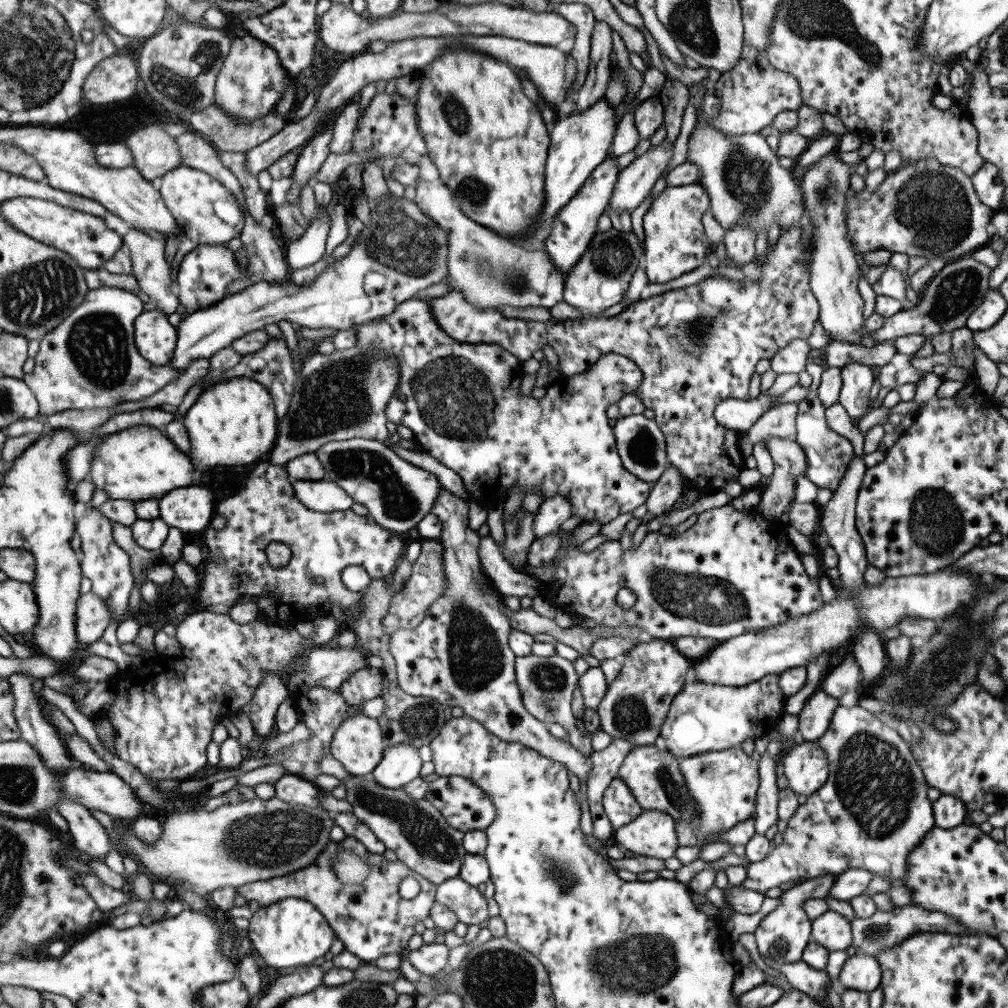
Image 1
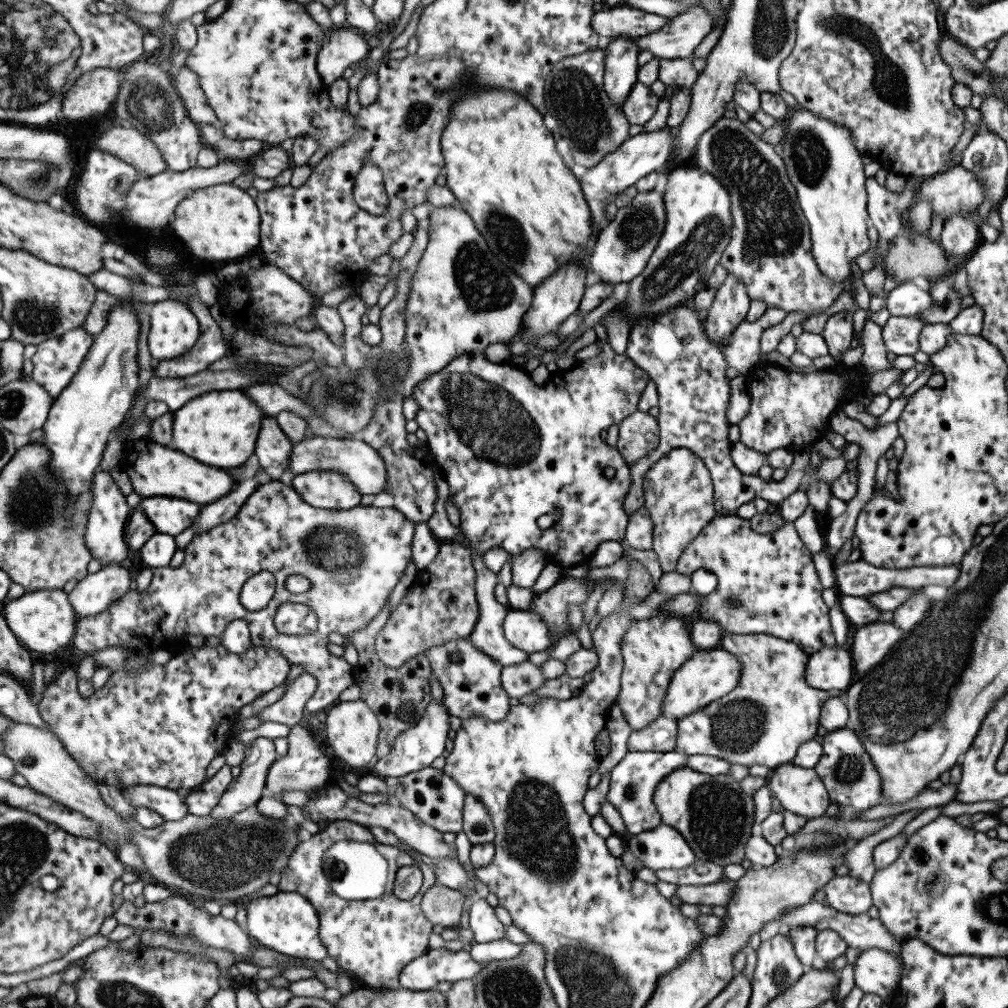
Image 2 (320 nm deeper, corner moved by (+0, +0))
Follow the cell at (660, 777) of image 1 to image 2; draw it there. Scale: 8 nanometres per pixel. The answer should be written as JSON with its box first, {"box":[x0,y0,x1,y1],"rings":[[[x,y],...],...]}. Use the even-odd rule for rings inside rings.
{"box":[652,763,752,867],"rings":[[[685,763],[655,787],[652,801],[660,822],[673,828],[691,847],[697,859],[720,867],[744,859],[745,843],[752,834],[752,795],[745,794],[731,775],[709,776],[691,770]]]}

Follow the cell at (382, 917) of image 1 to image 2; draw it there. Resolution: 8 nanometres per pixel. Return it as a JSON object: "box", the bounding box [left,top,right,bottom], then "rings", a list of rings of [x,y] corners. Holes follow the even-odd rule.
{"box":[277,820,435,990],"rings":[[[345,820],[328,822],[323,830],[313,833],[308,840],[297,845],[290,858],[291,863],[281,874],[277,890],[291,891],[307,897],[317,913],[319,942],[327,950],[327,957],[337,963],[340,971],[351,972],[367,988],[397,990],[400,987],[398,976],[401,969],[429,949],[427,937],[431,934],[432,924],[423,916],[420,902],[423,893],[435,884],[434,872],[428,865],[414,860],[397,847],[383,846],[383,856],[392,866],[384,891],[377,898],[343,900],[331,892],[321,868],[321,855],[340,840],[368,842],[372,845],[376,843],[367,827]],[[415,861],[422,872],[422,885],[411,899],[397,899],[391,891],[394,868],[411,866]]]}

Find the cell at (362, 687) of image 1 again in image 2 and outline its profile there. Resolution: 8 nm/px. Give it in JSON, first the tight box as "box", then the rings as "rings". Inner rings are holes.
{"box":[73,480,414,715],"rings":[[[273,480],[271,483],[265,484],[265,486],[260,486],[257,489],[255,494],[252,494],[249,497],[249,500],[239,509],[237,516],[232,518],[229,522],[225,524],[220,524],[207,532],[202,532],[194,538],[189,546],[186,546],[186,557],[184,563],[181,566],[175,567],[161,567],[154,570],[154,576],[151,580],[151,584],[146,591],[141,592],[140,590],[133,589],[126,594],[120,601],[114,602],[107,611],[96,614],[95,616],[85,617],[78,621],[78,630],[76,631],[75,638],[73,640],[73,645],[75,648],[81,650],[81,652],[87,654],[92,654],[100,650],[105,650],[111,646],[123,646],[125,649],[133,650],[128,654],[127,664],[124,664],[124,670],[127,673],[135,673],[136,670],[140,668],[148,668],[149,666],[154,666],[153,660],[151,660],[151,654],[155,650],[172,650],[177,651],[181,647],[187,645],[186,635],[191,634],[191,636],[197,636],[201,634],[205,639],[211,638],[211,636],[216,636],[217,638],[222,638],[226,628],[229,626],[230,622],[233,622],[237,619],[246,620],[250,624],[250,633],[252,636],[252,643],[254,646],[272,646],[277,650],[280,650],[282,654],[285,655],[285,658],[293,664],[304,664],[306,674],[311,675],[313,679],[317,679],[317,684],[314,690],[314,694],[310,696],[307,700],[307,711],[314,715],[321,715],[329,707],[339,703],[339,694],[345,690],[348,686],[351,686],[356,683],[356,680],[353,678],[354,668],[345,662],[343,657],[335,657],[327,649],[327,634],[329,632],[337,632],[341,636],[347,638],[352,633],[359,631],[363,628],[366,628],[370,621],[377,616],[377,613],[380,612],[382,606],[386,604],[386,600],[390,596],[390,592],[394,589],[394,586],[398,584],[399,578],[405,570],[405,566],[410,561],[411,556],[411,541],[414,533],[414,525],[410,520],[407,520],[401,512],[395,510],[393,507],[385,508],[376,508],[372,505],[357,505],[354,509],[347,510],[325,510],[319,507],[311,506],[303,497],[302,494],[299,494],[298,490],[295,490],[295,487],[292,485],[287,486],[283,482],[278,482],[278,480]],[[267,570],[272,572],[276,576],[277,582],[277,591],[274,594],[274,597],[271,599],[269,606],[263,610],[250,611],[243,606],[241,602],[241,593],[245,583],[256,574]],[[294,574],[300,574],[301,576],[306,576],[307,580],[310,582],[310,587],[307,592],[303,594],[295,594],[287,588],[287,579]],[[285,602],[296,602],[307,604],[307,606],[316,614],[316,629],[315,632],[311,634],[306,634],[305,636],[283,634],[279,632],[279,629],[276,627],[274,618],[277,612],[277,609],[281,604]]]}

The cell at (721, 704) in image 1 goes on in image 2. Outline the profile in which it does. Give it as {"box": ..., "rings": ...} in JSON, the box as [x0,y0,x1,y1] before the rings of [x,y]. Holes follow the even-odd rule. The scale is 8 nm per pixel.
{"box":[673,633,831,770],"rings":[[[723,633],[719,646],[740,662],[741,674],[737,686],[703,709],[676,720],[673,750],[685,756],[695,754],[715,756],[729,764],[743,764],[747,767],[762,764],[770,770],[781,764],[791,763],[799,746],[805,741],[813,740],[822,705],[831,696],[829,692],[807,686],[803,673],[805,673],[808,654],[795,643],[768,634]]]}

